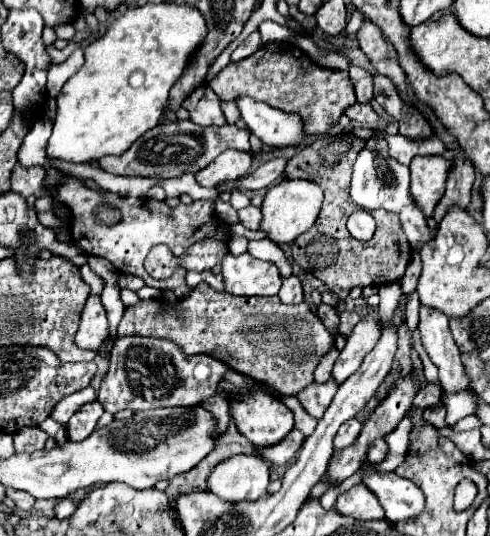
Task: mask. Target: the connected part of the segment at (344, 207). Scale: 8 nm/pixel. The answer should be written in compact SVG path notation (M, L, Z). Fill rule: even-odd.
M355 134L321 136L313 144L297 152L287 162L285 168L285 178L313 180L325 192L321 214L313 230L305 232L301 238L293 242L293 260L305 272L319 278L329 288L329 292L333 292L335 298L339 300L349 298L349 292L355 286L363 288L371 284L383 286L387 282L395 282L399 276L403 276L411 258L407 236L399 224L399 218L391 212L383 210L383 220L377 220L377 230L373 238L367 242L351 238L347 230L347 218L351 212L357 210L357 204L353 204L353 200L349 198L349 180L351 180L353 162L361 148L363 148L363 140L357 138Z

